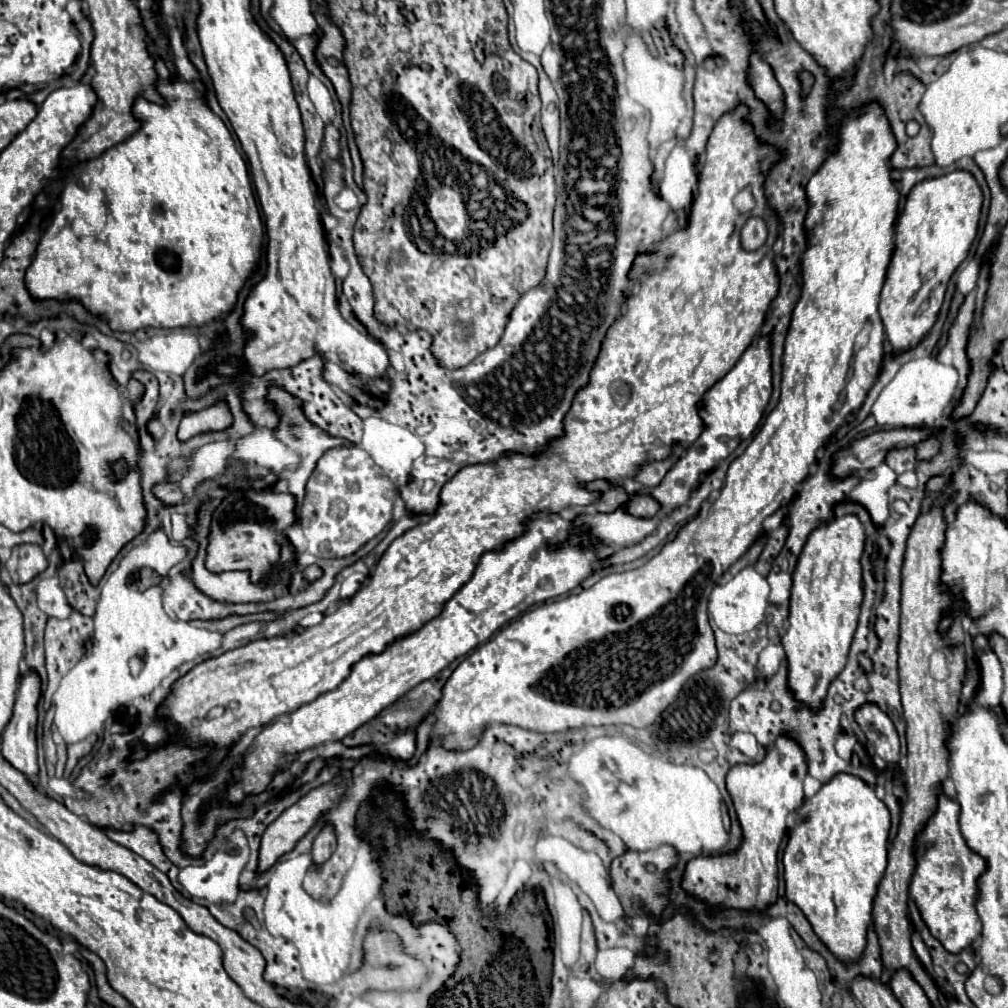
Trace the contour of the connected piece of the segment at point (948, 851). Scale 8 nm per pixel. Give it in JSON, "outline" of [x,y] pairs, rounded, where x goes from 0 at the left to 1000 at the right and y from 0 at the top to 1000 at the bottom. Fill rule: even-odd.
{"outline":[[[933,789],[927,811],[909,832],[909,864],[903,876],[903,888],[907,890],[917,916],[942,945],[952,945],[972,928],[974,916],[966,896],[970,888],[968,874],[978,862],[976,852],[960,842],[950,813],[952,799],[938,789]]]}

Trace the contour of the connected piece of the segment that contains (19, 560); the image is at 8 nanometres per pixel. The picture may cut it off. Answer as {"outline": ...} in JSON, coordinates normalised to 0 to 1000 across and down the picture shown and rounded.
{"outline":[[[16,541],[4,563],[8,564],[12,576],[22,580],[38,572],[48,563],[48,557],[38,541]]]}

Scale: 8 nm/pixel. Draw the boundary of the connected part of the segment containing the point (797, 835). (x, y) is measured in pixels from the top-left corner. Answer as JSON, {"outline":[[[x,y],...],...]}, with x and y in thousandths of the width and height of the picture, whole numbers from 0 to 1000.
{"outline":[[[831,767],[821,777],[817,777],[810,789],[800,791],[790,807],[792,816],[784,826],[776,852],[780,890],[798,904],[810,928],[831,951],[847,953],[855,947],[855,941],[859,938],[859,922],[865,914],[865,894],[879,862],[883,805],[879,797],[869,791],[867,781],[857,773],[843,767]]]}

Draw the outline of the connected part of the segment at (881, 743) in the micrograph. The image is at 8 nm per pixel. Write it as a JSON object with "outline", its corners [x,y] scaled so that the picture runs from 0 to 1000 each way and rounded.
{"outline":[[[859,697],[849,703],[847,713],[861,731],[861,735],[867,739],[869,749],[873,749],[877,755],[891,757],[893,735],[883,711],[875,703],[871,703],[871,699]]]}

